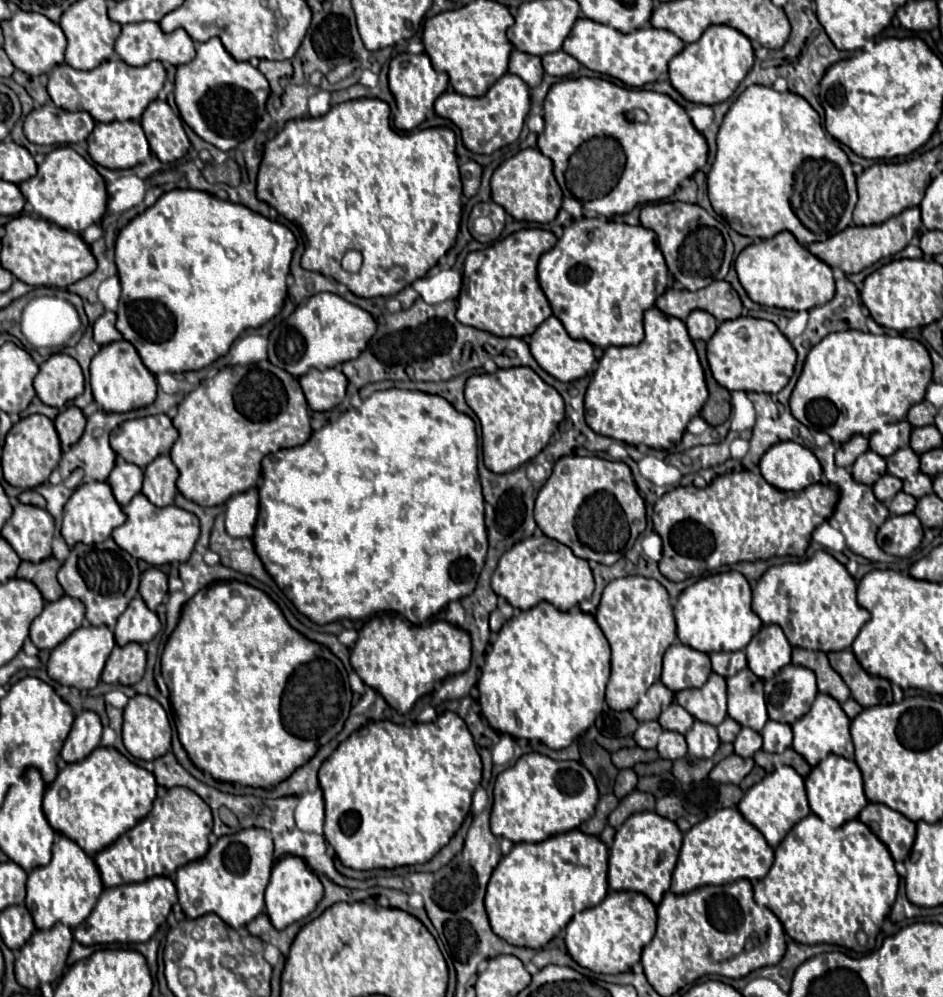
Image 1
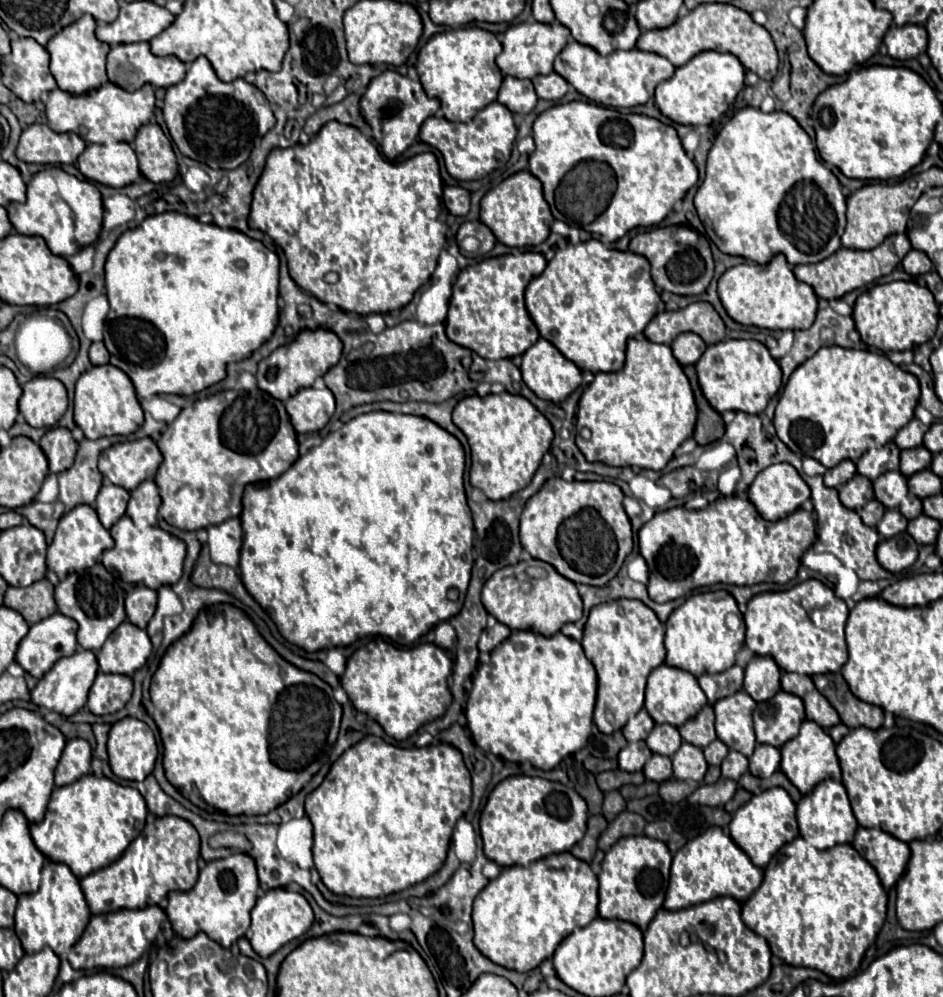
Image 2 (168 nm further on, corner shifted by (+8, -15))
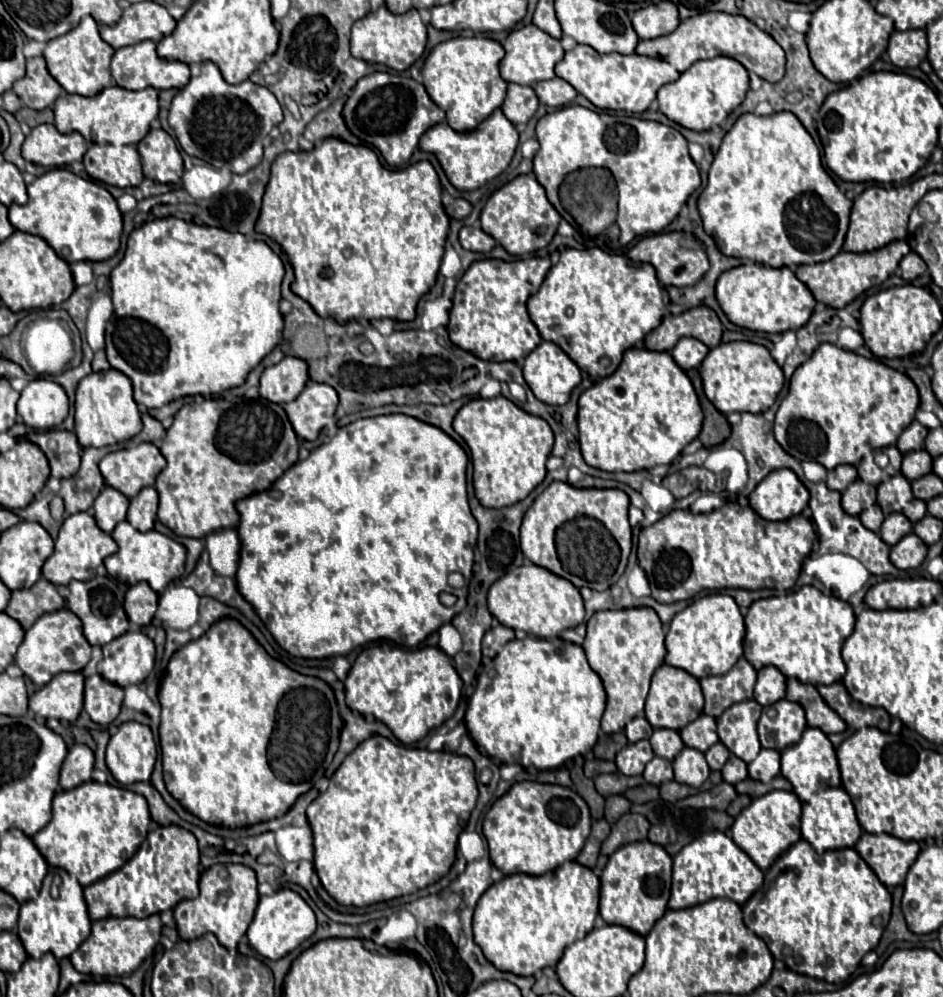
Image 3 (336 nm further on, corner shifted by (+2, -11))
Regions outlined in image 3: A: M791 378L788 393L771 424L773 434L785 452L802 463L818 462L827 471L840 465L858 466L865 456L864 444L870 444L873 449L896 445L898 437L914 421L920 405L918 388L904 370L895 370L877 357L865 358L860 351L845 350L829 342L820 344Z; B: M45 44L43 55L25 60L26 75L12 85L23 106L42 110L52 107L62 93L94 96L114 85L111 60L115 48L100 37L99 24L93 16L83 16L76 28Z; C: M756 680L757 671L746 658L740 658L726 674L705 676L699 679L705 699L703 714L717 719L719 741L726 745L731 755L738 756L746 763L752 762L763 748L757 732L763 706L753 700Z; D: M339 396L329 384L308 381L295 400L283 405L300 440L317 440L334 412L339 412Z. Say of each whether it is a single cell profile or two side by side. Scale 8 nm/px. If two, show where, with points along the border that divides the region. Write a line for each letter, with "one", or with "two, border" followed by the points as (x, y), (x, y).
A: one
B: two, border (43, 55), (47, 71), (65, 92)
C: two, border (752, 699), (748, 698), (733, 703), (716, 718)
D: one

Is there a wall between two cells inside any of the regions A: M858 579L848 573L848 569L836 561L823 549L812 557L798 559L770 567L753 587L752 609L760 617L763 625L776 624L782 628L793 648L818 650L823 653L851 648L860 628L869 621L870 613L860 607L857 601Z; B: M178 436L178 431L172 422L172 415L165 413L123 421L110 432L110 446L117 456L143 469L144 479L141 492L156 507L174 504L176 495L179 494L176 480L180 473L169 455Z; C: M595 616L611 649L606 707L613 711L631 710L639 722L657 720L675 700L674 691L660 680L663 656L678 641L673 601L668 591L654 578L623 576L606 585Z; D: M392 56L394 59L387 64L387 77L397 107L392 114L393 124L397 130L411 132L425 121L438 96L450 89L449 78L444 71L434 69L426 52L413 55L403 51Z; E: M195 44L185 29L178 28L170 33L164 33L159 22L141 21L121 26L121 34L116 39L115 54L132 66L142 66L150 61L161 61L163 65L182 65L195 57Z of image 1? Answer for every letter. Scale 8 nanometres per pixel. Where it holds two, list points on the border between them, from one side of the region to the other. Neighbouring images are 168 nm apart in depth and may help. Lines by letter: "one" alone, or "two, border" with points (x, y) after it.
A: one
B: two, border (168, 454), (159, 454), (143, 470)
C: two, border (659, 680), (656, 680), (630, 709)
D: one
E: one

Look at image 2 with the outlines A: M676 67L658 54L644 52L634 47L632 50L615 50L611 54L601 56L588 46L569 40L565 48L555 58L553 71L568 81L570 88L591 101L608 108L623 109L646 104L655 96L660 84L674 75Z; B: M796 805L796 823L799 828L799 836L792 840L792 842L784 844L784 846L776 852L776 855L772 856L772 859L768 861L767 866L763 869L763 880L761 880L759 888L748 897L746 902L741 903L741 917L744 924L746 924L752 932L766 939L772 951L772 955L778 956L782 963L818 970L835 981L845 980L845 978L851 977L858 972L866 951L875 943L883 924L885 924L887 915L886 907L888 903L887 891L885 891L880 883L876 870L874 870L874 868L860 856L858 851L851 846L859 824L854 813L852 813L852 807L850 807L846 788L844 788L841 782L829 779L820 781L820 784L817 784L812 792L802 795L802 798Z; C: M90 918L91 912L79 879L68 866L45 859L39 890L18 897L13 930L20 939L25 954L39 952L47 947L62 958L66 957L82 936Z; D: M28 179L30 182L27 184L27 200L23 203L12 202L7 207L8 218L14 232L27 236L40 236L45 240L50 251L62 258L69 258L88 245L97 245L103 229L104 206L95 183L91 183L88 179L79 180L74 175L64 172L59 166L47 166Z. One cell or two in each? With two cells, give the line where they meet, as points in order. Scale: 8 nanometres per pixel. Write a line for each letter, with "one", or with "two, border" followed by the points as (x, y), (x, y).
A: one
B: two, border (799, 834), (808, 844), (818, 849), (826, 849), (838, 843), (848, 843), (850, 845)
C: one
D: one

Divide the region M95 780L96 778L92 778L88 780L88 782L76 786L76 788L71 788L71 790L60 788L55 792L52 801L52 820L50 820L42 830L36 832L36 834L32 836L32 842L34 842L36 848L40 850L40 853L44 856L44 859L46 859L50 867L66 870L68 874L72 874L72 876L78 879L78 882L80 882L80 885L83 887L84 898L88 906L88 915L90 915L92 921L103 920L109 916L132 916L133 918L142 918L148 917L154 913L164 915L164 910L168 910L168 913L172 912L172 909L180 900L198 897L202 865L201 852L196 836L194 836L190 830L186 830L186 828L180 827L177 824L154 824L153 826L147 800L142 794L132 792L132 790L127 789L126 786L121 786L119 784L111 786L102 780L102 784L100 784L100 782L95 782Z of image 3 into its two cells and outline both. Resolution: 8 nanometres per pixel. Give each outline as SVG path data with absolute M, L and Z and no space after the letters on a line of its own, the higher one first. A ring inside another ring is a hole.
M96 778L84 782L71 790L59 789L55 792L52 801L52 820L32 836L32 842L50 867L66 870L78 879L82 887L89 886L115 872L130 860L138 850L142 841L153 824L150 817L146 798L142 794L132 792L126 786L110 785L101 780L95 782Z
M154 824L134 856L122 868L83 887L88 915L95 921L109 916L164 915L164 910L170 913L180 900L198 897L201 871L201 852L192 832L177 824Z

